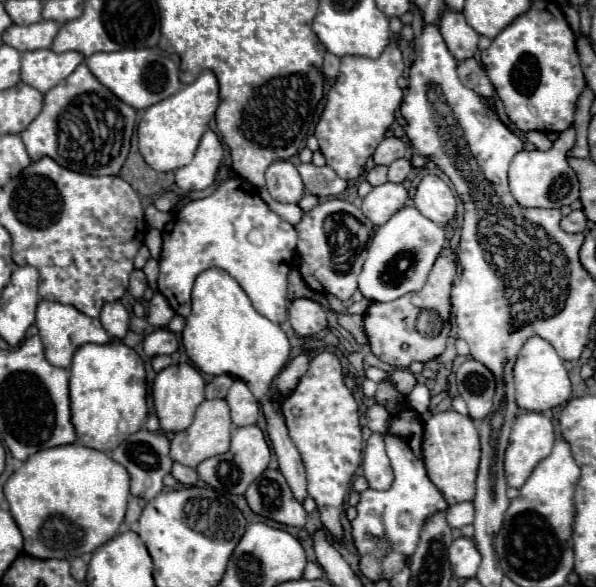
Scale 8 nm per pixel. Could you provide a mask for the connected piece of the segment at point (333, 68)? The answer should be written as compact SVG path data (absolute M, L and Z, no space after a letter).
M326 54L324 56L324 64L322 64L322 74L332 80L338 76L338 68L340 68L340 58L334 54Z

